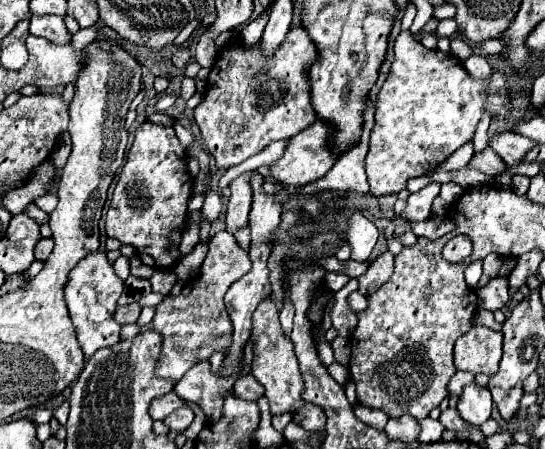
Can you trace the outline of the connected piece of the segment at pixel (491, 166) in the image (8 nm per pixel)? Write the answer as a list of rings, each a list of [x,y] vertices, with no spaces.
[[[487,148],[485,152],[481,152],[481,154],[475,154],[475,156],[471,158],[469,166],[481,170],[481,172],[487,174],[487,176],[499,176],[499,174],[505,172],[505,162],[501,160],[501,156],[497,156],[497,154],[495,154],[493,150],[489,150],[489,148]]]

